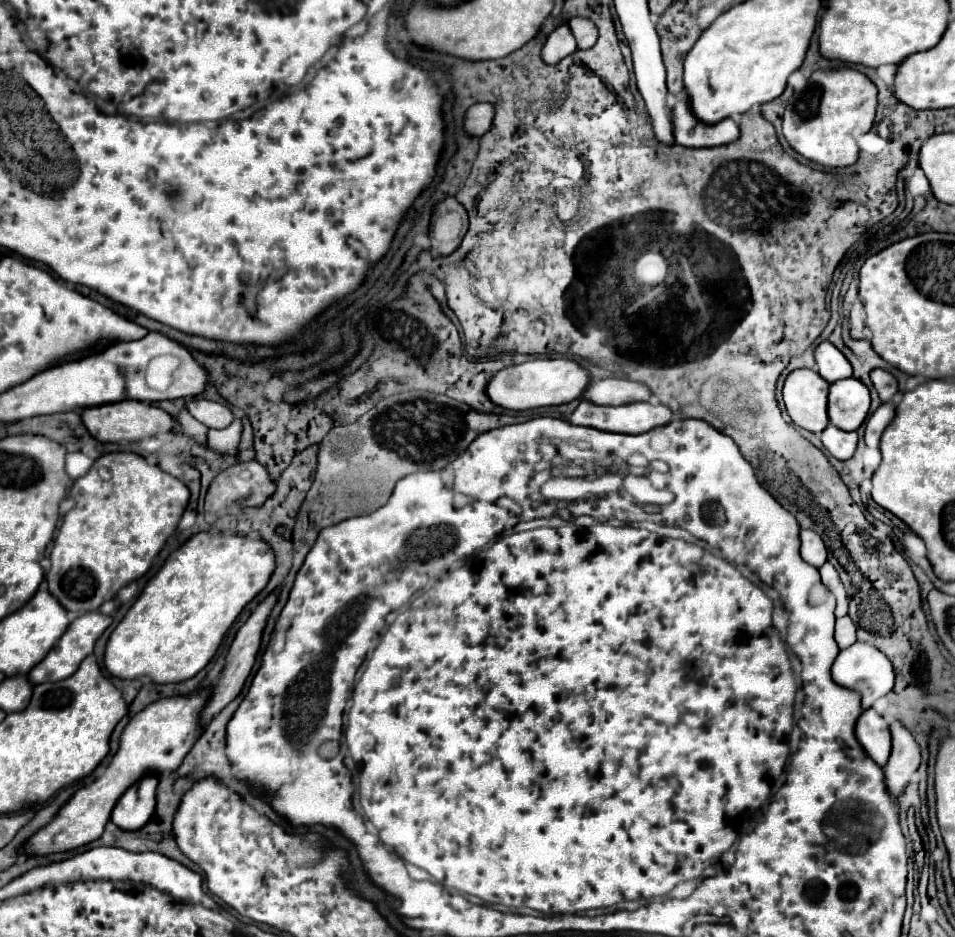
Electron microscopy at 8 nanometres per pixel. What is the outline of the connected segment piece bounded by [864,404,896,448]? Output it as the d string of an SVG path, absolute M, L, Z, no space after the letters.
M882 404L866 422L866 434L864 434L864 440L866 440L866 446L868 448L878 448L878 442L880 442L880 436L884 432L884 428L892 422L894 418L894 412L896 408L892 404Z

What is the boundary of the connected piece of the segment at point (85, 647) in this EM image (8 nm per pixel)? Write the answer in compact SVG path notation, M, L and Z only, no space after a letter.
M88 612L88 614L78 616L78 618L68 626L68 630L62 634L62 638L58 640L58 644L46 654L46 658L44 658L42 662L38 662L38 664L30 670L30 674L28 674L30 682L32 682L32 684L58 682L58 680L64 680L64 678L72 676L72 674L78 670L80 662L82 662L86 656L92 654L96 640L98 640L100 634L110 626L110 622L112 622L112 618L106 616L106 614L102 614L102 612Z

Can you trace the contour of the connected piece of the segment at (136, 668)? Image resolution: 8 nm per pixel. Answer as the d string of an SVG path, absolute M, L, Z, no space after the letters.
M198 532L190 536L178 550L174 550L166 558L164 566L148 580L138 600L112 632L104 656L106 668L112 676L124 680L148 676L156 684L184 682L196 676L212 660L226 630L232 626L242 608L266 588L274 568L274 550L264 540L250 540L242 534L226 536L222 532Z

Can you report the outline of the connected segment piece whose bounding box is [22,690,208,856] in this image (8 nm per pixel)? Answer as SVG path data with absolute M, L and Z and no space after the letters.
M194 692L190 696L176 696L176 698L164 698L150 706L146 706L140 714L136 714L120 738L120 748L116 756L112 758L106 772L96 778L88 788L80 788L74 792L74 796L60 808L56 818L42 826L38 832L34 832L22 846L22 854L28 856L50 856L56 852L68 852L80 846L86 846L94 840L98 840L104 832L104 826L110 820L110 812L118 798L144 774L148 772L164 772L174 770L178 764L182 764L184 756L190 752L194 742L202 734L200 726L200 712L206 706L208 694L206 692Z

